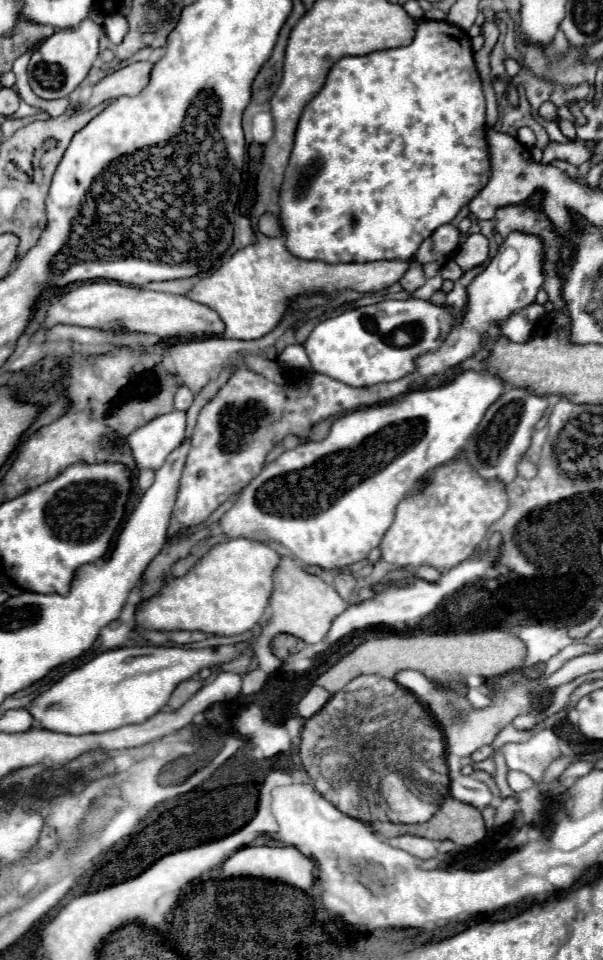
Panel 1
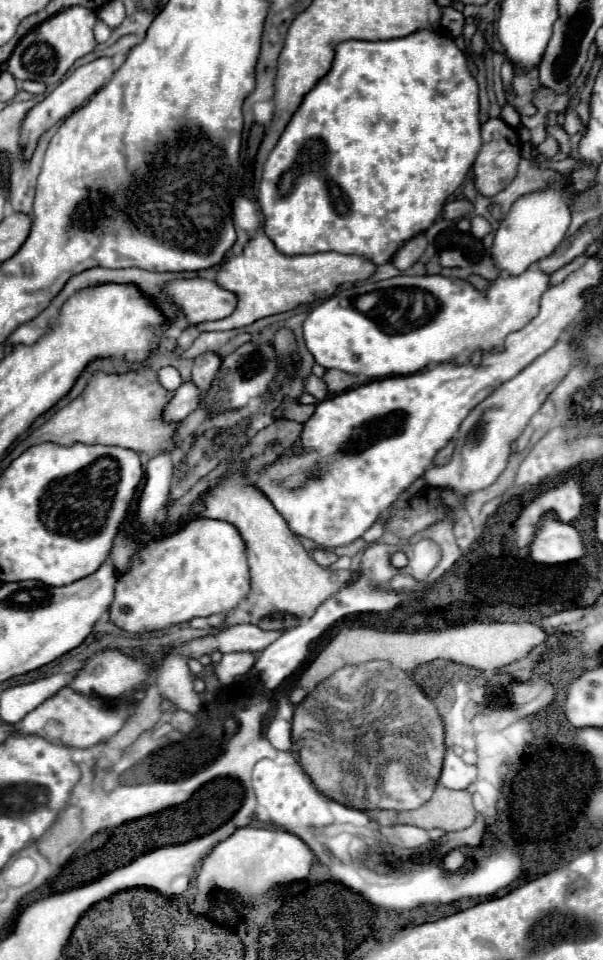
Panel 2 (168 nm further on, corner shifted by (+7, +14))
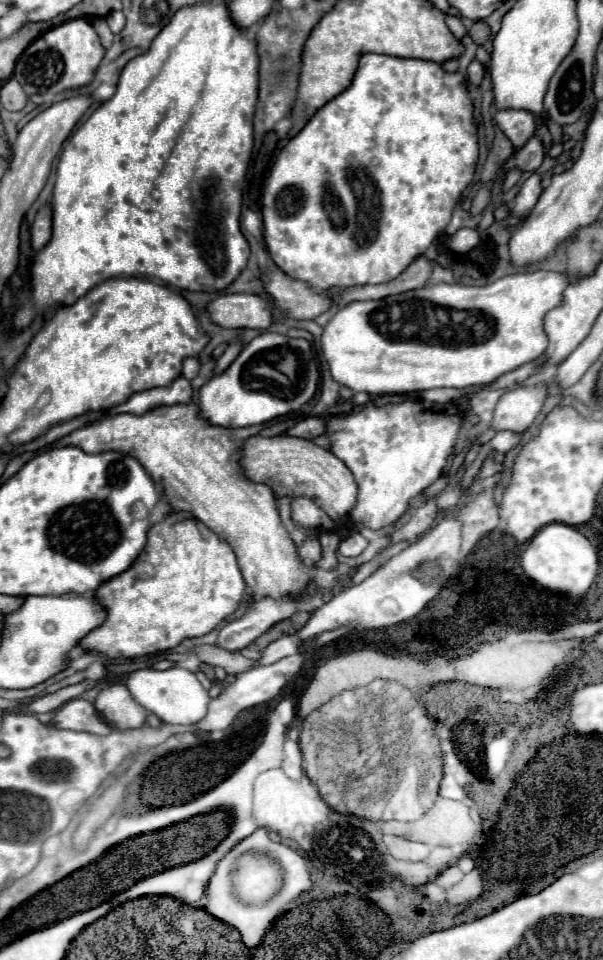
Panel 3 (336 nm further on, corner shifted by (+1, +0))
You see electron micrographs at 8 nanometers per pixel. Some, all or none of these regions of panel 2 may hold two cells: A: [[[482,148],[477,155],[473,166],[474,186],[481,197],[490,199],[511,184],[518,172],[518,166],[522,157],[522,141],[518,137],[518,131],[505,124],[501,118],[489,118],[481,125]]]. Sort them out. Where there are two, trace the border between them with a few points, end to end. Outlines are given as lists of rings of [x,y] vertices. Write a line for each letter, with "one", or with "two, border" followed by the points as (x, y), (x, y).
A: one

